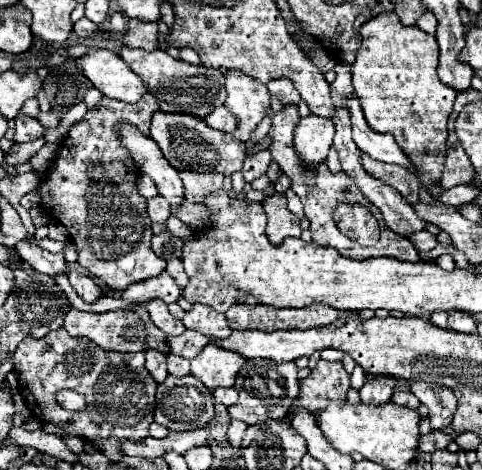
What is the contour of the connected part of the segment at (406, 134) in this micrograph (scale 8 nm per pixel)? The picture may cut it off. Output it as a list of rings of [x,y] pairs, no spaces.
[[[385,12],[359,30],[363,44],[353,64],[353,88],[361,102],[367,124],[375,132],[391,132],[417,168],[421,180],[419,198],[431,202],[429,186],[439,184],[445,160],[447,142],[447,118],[453,110],[457,90],[441,84],[437,76],[437,40],[433,34],[419,30],[417,26],[403,26],[395,12]]]

